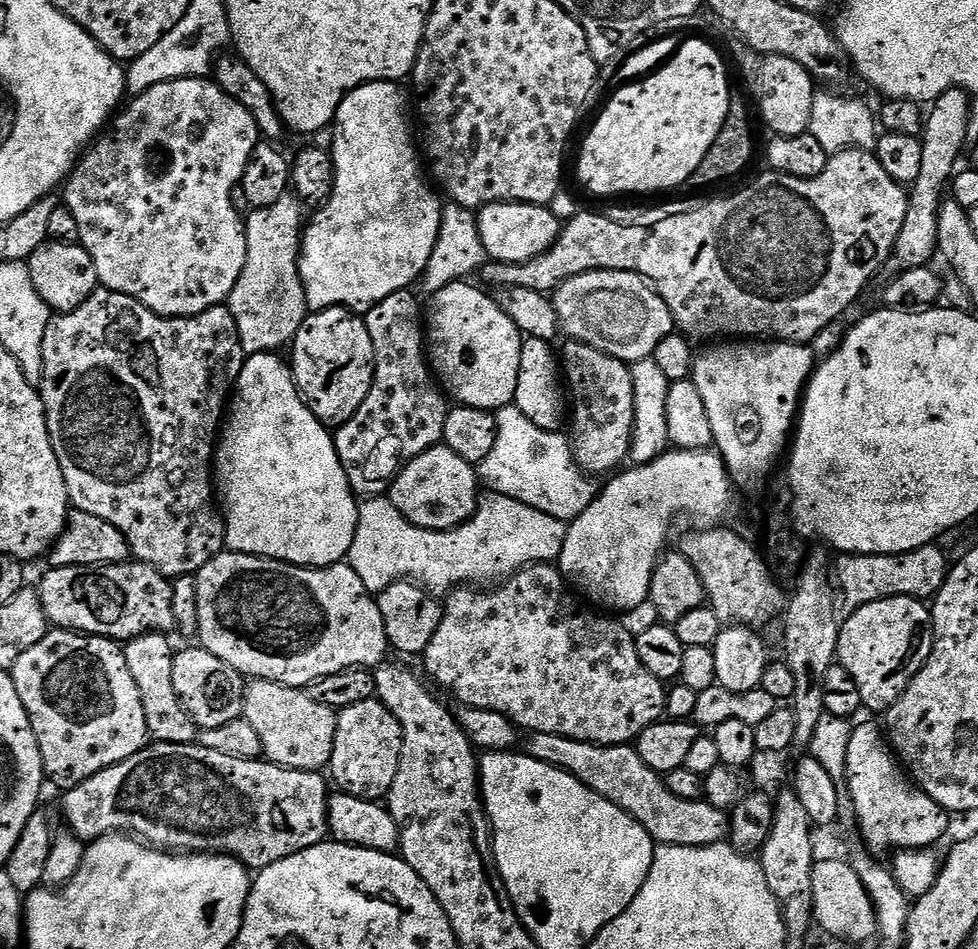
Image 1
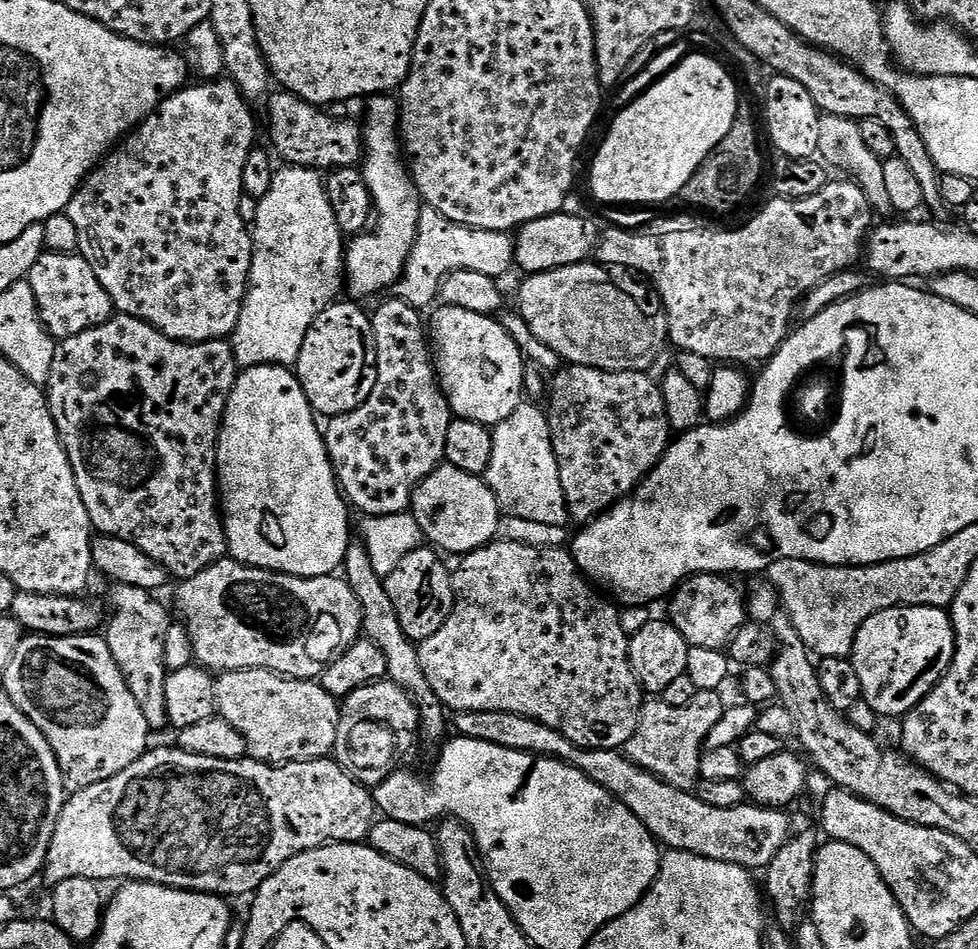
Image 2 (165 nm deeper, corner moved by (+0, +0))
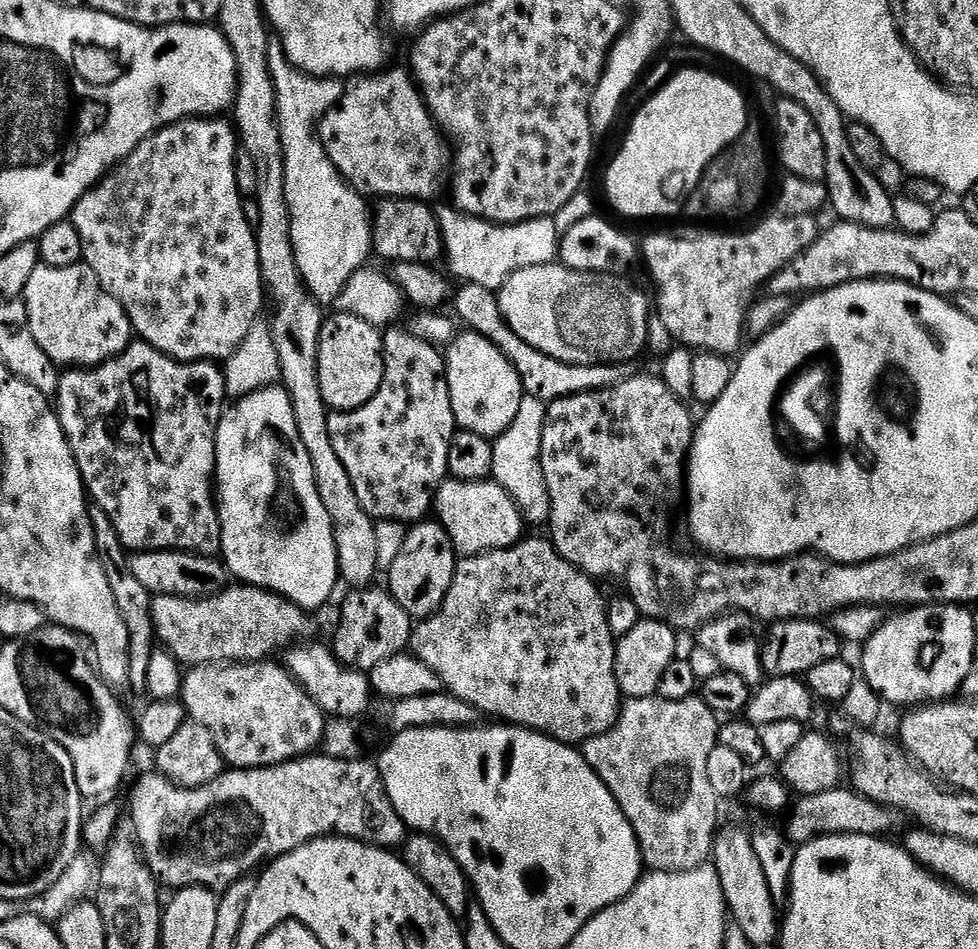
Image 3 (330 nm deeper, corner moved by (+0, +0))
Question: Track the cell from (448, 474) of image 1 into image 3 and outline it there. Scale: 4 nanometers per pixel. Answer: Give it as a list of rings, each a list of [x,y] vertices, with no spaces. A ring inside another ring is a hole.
[[[491,479],[445,480],[436,492],[434,516],[446,534],[450,534],[461,557],[480,556],[483,552],[493,552],[495,548],[509,548],[519,544],[526,531],[524,519],[510,494]]]

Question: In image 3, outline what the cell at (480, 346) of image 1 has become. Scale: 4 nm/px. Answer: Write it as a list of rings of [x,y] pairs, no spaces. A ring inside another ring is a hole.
[[[464,331],[468,332],[462,333],[461,336],[460,333],[453,335],[443,353],[445,377],[448,380],[454,418],[463,431],[495,438],[501,436],[509,426],[516,422],[516,415],[522,406],[526,393],[518,378],[518,370],[514,370],[514,366],[510,366],[508,356],[502,354],[502,350],[498,350],[498,346],[494,346],[494,342],[490,342],[483,331]]]

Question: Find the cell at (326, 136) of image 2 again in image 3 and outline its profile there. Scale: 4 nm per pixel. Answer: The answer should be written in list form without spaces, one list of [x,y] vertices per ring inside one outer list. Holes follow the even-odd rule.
[[[391,68],[375,74],[361,75],[345,87],[340,103],[320,120],[320,145],[324,147],[330,162],[339,170],[340,177],[348,183],[349,188],[365,197],[432,202],[439,194],[440,187],[443,184],[445,187],[450,148],[440,127],[436,125],[436,119],[428,113],[428,107],[424,105],[424,95],[417,88],[411,71],[404,69],[403,72],[400,68]]]

